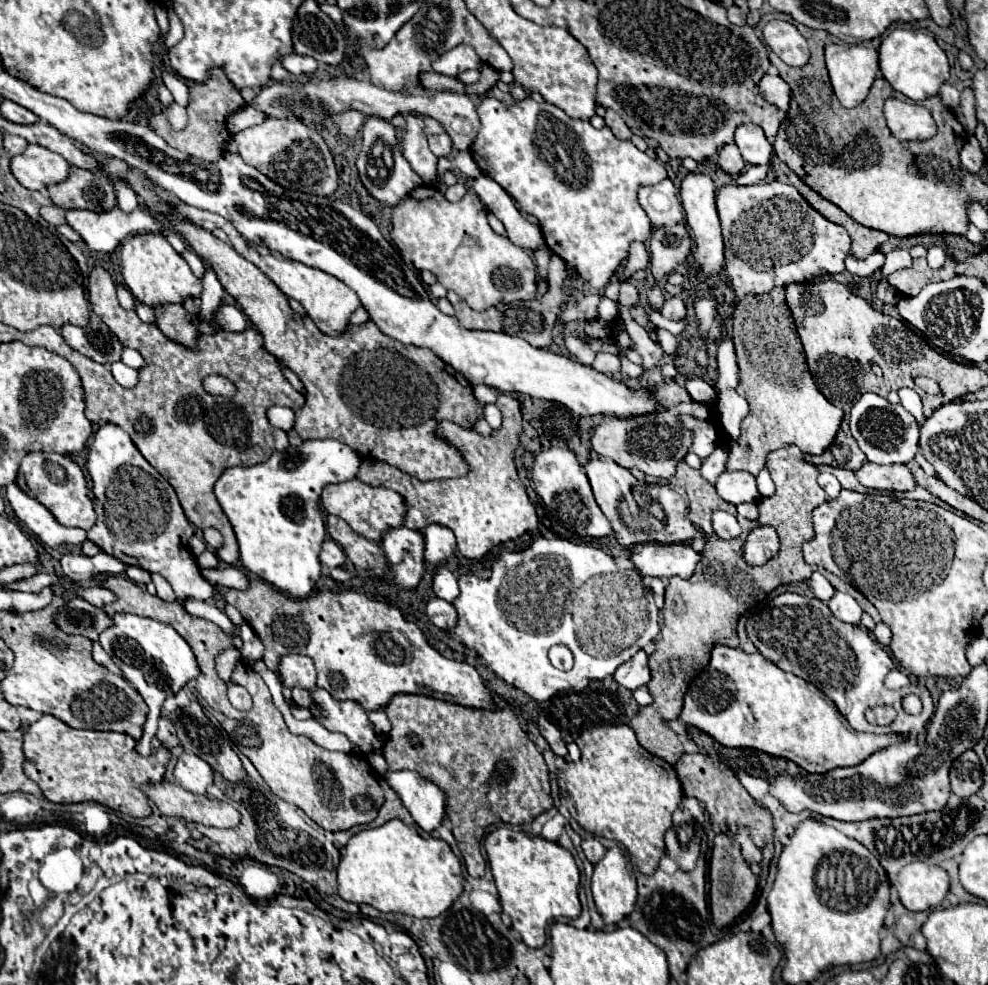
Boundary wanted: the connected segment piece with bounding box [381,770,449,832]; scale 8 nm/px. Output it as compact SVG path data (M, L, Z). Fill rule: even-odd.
M387 770L381 776L403 800L405 808L411 812L413 820L425 830L433 832L441 826L445 814L447 814L447 794L433 782L425 780L417 772L411 770L399 770L391 772Z

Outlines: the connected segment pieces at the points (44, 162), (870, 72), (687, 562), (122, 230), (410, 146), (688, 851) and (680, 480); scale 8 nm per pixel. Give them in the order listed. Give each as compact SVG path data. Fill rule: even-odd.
M29 144L21 156L11 158L11 172L25 188L41 190L43 186L67 180L71 164L61 154L51 152L45 146Z
M827 44L825 46L825 62L827 62L833 92L837 92L837 100L845 108L859 106L867 98L869 88L879 72L877 50L869 48L869 46L859 46L859 44Z
M641 544L637 552L631 554L635 568L643 576L659 576L659 578L691 578L697 562L701 560L701 552L697 552L689 544Z
M119 206L107 212L91 212L91 210L69 210L67 212L67 224L73 226L81 238L87 242L89 250L93 252L113 252L125 236L139 234L139 232L159 232L161 230L161 218L149 212L145 206L137 206L133 212L123 212Z
M407 114L407 130L403 134L403 156L425 184L435 176L437 158L427 148L425 124L419 114Z
M685 796L673 814L673 826L665 832L667 856L683 872L691 872L699 858L703 820L705 816L699 802Z
M681 460L681 464L677 466L677 474L673 478L667 480L669 484L681 486L687 496L689 496L689 520L699 526L709 538L713 538L713 528L711 528L711 512L721 508L735 515L735 504L725 502L723 498L719 498L717 490L713 484L705 482L699 474L699 470L687 466L685 460Z

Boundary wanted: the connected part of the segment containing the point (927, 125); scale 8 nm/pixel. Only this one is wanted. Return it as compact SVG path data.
M889 98L885 102L885 118L889 130L899 140L927 140L935 136L937 128L931 112L925 106L915 102L903 102L897 98Z

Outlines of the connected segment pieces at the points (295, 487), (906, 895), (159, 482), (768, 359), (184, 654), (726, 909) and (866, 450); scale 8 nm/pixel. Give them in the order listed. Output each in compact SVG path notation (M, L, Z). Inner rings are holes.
M307 440L301 446L289 446L283 452L275 452L267 462L251 468L229 468L215 482L215 496L227 514L237 542L239 542L239 560L245 570L261 576L275 588L291 594L293 598L305 598L315 588L321 578L319 550L325 540L325 522L321 512L321 492L327 484L353 480L357 476L361 456L353 452L347 444L337 440Z
M913 862L899 872L895 888L907 910L933 910L949 892L949 874L935 864Z
M103 424L95 432L93 446L89 446L87 452L87 472L95 484L95 512L97 512L97 522L93 528L87 530L87 538L95 542L103 552L115 556L117 560L145 568L151 574L161 574L175 590L179 600L185 598L195 598L195 600L211 600L215 590L209 580L201 574L201 568L197 564L197 558L191 552L191 536L193 526L183 514L183 508L177 500L177 494L173 486L141 456L141 452L135 448L131 442L129 434L119 428L117 424Z
M775 286L767 294L743 296L735 304L731 320L731 338L741 368L737 392L749 402L751 410L741 422L739 440L729 443L727 470L745 470L757 476L765 456L787 444L799 446L805 454L821 454L833 442L843 410L835 408L817 390L809 374L803 344L785 304L783 286Z
M117 612L113 616L113 620L115 620L113 628L107 628L105 632L101 632L99 642L105 648L105 652L119 666L123 666L121 668L123 676L139 690L139 694L143 696L143 700L149 706L147 724L151 724L151 726L145 726L145 734L137 744L137 752L141 752L141 756L149 756L151 740L157 732L155 718L159 718L159 712L161 712L165 698L169 694L177 694L189 680L197 678L199 666L197 666L195 654L191 652L189 644L171 626L165 626L157 620L143 618L137 614L125 614L125 612Z
M719 832L713 840L711 862L709 862L709 908L711 920L717 928L725 928L733 924L755 900L759 876L751 870L741 854L741 846L735 842L731 832Z
M871 392L863 394L853 406L849 430L863 454L875 464L909 464L919 450L919 424L915 416L909 414L901 402L891 404L887 398Z

